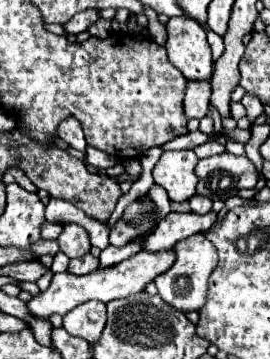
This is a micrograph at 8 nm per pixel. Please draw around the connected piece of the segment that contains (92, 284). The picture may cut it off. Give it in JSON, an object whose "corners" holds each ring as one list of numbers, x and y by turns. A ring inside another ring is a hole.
{"corners":[[140,250,138,254,130,256,128,260,120,262,118,266,112,266,110,270,96,270,92,274,86,276,74,276,70,272,60,272,54,274,54,280,50,284,50,288,46,292,40,292,38,296,34,296,28,302,28,310,32,314,38,314,38,318,48,318,50,314,58,312,58,314,66,314,72,308,76,308,82,302,88,300,100,300,100,302,110,302,116,298,128,298,132,294,142,292,150,282,154,282,154,278,162,272,166,272,170,266,174,266,176,262,176,254,174,250,160,250,160,252,148,252,148,250]]}

